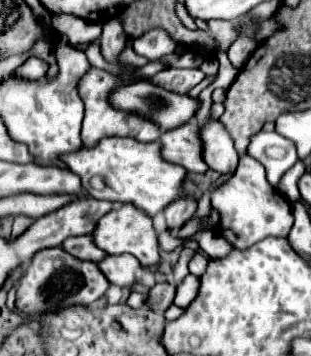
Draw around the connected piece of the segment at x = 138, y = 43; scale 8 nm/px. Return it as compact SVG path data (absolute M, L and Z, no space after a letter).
M150 30L144 36L136 38L132 42L132 48L136 54L140 54L148 60L160 60L174 52L176 42L164 30Z

